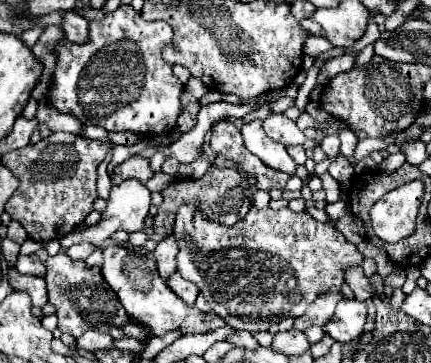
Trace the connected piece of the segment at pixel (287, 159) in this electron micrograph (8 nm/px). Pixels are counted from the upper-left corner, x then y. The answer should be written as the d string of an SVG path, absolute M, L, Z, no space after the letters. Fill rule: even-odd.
M252 121L248 125L242 127L242 137L244 137L244 145L250 153L254 153L256 157L260 157L260 161L264 161L264 165L288 173L288 175L296 175L296 161L288 155L288 151L284 149L282 143L272 141L270 137L266 137L264 129L262 129L262 121Z

